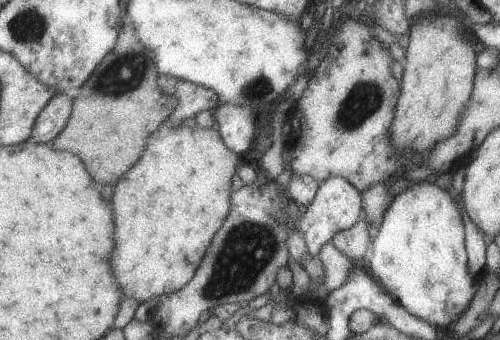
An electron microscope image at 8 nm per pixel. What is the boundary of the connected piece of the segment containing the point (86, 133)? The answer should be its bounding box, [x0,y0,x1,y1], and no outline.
[53,16,179,183]

